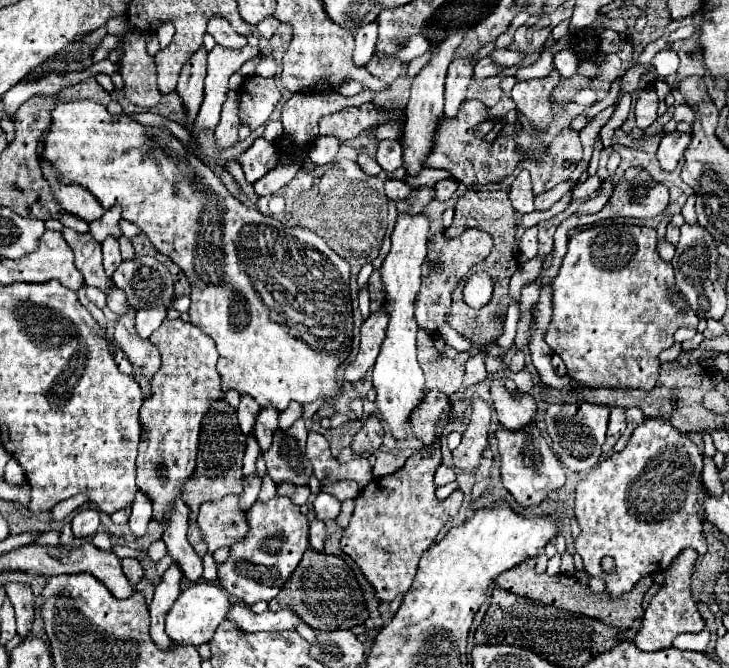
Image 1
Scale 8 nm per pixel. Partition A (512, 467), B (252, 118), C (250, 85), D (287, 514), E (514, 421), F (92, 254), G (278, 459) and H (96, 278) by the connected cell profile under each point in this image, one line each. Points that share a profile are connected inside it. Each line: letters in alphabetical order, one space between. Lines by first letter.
A
B C
D
E
F H
G

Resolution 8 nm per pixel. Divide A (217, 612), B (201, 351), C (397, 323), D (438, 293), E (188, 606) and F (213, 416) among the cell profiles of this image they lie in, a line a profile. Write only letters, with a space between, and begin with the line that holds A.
A E
B
C
D
F

